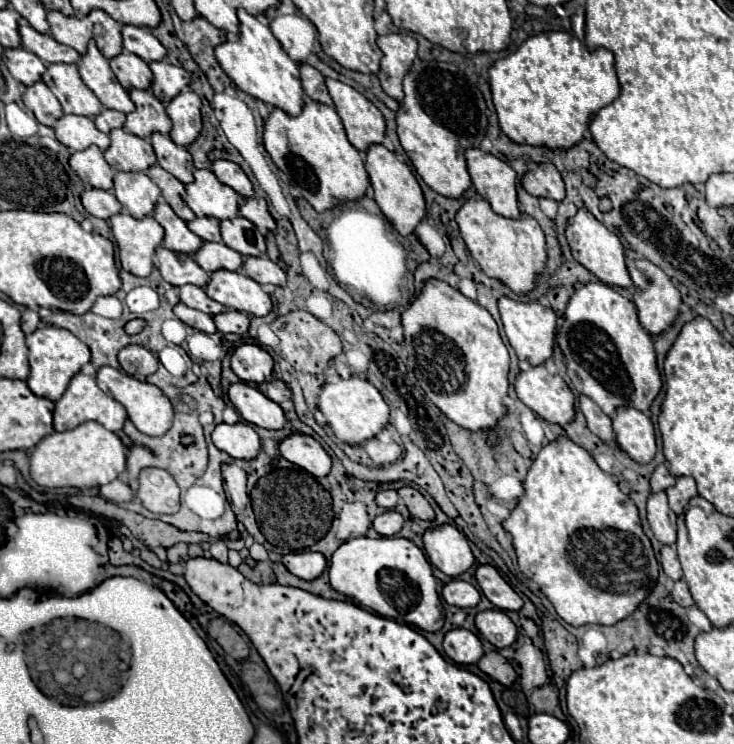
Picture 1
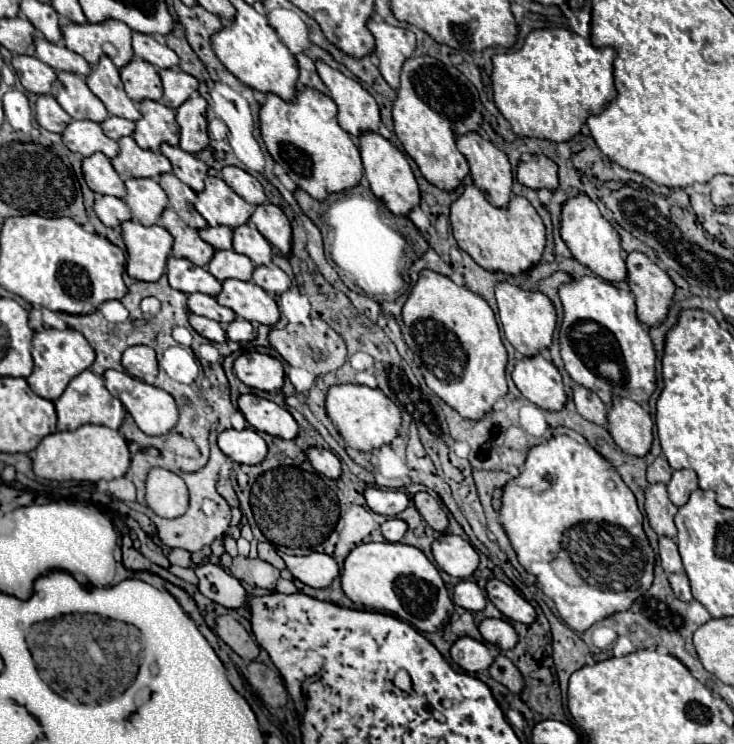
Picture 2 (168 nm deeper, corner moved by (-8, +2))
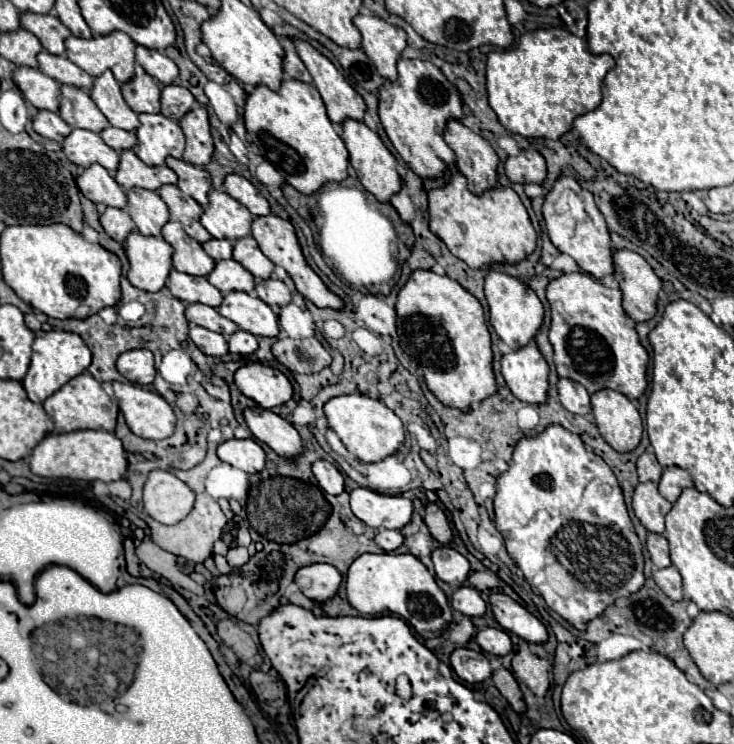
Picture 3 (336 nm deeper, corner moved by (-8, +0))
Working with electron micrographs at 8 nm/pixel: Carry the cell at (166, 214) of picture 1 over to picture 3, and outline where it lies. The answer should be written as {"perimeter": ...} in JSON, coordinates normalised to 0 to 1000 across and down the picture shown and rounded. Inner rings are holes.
{"perimeter":[[[228,298],[222,304],[222,320],[236,331],[236,360],[260,371],[282,371],[293,352],[279,341],[271,325],[252,315],[244,298]]]}

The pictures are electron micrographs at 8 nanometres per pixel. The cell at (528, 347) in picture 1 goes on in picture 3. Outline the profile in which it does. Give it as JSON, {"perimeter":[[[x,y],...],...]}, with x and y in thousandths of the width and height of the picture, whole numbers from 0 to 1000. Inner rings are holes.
{"perimeter":[[[666,363],[661,368],[661,382],[658,382],[658,392],[666,409],[666,433],[672,438],[672,444],[677,446],[677,452],[696,468],[696,470],[707,470],[710,465],[715,465],[721,457],[729,454],[734,438],[740,435],[740,409],[734,406],[732,395],[710,376],[677,366],[677,363]]]}

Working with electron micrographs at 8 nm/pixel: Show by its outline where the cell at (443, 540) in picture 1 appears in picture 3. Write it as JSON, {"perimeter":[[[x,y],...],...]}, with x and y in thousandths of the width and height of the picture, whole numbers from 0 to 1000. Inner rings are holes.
{"perimeter":[[[601,734],[595,739],[590,739],[587,745],[590,753],[590,763],[593,763],[593,774],[620,790],[631,788],[631,782],[636,780],[639,772],[639,755],[634,747],[628,747],[623,739],[612,737],[612,734]]]}

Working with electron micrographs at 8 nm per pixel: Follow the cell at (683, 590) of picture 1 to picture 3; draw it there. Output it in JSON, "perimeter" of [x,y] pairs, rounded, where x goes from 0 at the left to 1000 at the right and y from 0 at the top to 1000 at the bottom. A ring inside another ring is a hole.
{"perimeter":[[[909,761],[909,763],[892,766],[892,769],[890,769],[890,780],[892,780],[892,785],[895,785],[914,806],[928,806],[928,804],[931,804],[928,772],[922,769],[920,761]]]}

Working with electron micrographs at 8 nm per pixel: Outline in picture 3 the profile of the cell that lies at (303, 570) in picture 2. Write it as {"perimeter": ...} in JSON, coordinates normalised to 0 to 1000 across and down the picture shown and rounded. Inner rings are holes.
{"perimeter":[[[424,758],[402,772],[402,782],[418,804],[440,812],[459,798],[465,788],[465,772],[451,758]]]}

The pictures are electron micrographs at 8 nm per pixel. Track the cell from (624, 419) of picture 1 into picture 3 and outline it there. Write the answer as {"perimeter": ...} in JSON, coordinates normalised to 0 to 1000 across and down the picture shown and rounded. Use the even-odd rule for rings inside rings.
{"perimeter":[[[813,524],[805,530],[805,551],[811,573],[822,591],[841,608],[860,608],[873,586],[876,570],[868,548],[854,532],[838,524]]]}

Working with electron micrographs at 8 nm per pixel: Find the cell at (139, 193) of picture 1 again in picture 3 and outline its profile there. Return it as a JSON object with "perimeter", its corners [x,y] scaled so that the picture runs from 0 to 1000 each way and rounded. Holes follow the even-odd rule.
{"perimeter":[[[178,253],[173,258],[176,274],[173,285],[181,293],[187,309],[195,317],[219,317],[219,306],[230,296],[230,282],[228,274],[219,269],[219,263],[208,255],[195,255],[195,253]]]}

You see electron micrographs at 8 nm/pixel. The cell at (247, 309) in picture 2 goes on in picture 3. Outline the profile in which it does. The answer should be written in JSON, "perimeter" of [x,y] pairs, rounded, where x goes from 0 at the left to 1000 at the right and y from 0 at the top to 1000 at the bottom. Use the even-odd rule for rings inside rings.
{"perimeter":[[[312,392],[298,411],[298,422],[317,430],[328,444],[345,452],[375,454],[380,449],[375,419],[345,395]]]}

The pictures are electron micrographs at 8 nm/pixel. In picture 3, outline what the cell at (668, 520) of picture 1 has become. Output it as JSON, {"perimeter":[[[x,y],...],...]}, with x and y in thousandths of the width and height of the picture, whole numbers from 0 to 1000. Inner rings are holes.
{"perimeter":[[[892,648],[868,651],[860,680],[862,691],[884,715],[906,715],[906,694],[914,685],[916,677],[898,664]]]}

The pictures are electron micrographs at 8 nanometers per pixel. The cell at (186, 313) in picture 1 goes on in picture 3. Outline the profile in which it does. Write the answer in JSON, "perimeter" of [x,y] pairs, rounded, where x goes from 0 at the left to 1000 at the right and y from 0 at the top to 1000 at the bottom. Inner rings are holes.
{"perimeter":[[[260,435],[257,438],[257,454],[282,478],[298,478],[298,481],[304,481],[304,478],[312,476],[307,454],[301,449],[296,449],[296,446],[287,446],[282,441],[274,441],[274,438]]]}

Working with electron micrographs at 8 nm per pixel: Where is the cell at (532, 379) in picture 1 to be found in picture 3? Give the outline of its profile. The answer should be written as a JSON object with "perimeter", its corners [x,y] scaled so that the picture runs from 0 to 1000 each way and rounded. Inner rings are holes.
{"perimeter":[[[726,457],[702,473],[685,476],[683,503],[707,538],[718,543],[740,543],[745,538],[748,492]]]}

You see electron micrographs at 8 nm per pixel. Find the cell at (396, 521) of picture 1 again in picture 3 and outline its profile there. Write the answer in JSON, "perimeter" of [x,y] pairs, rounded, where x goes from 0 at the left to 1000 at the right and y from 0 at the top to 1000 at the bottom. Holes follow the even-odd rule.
{"perimeter":[[[514,712],[511,728],[525,742],[538,742],[549,731],[549,720],[544,712]]]}

